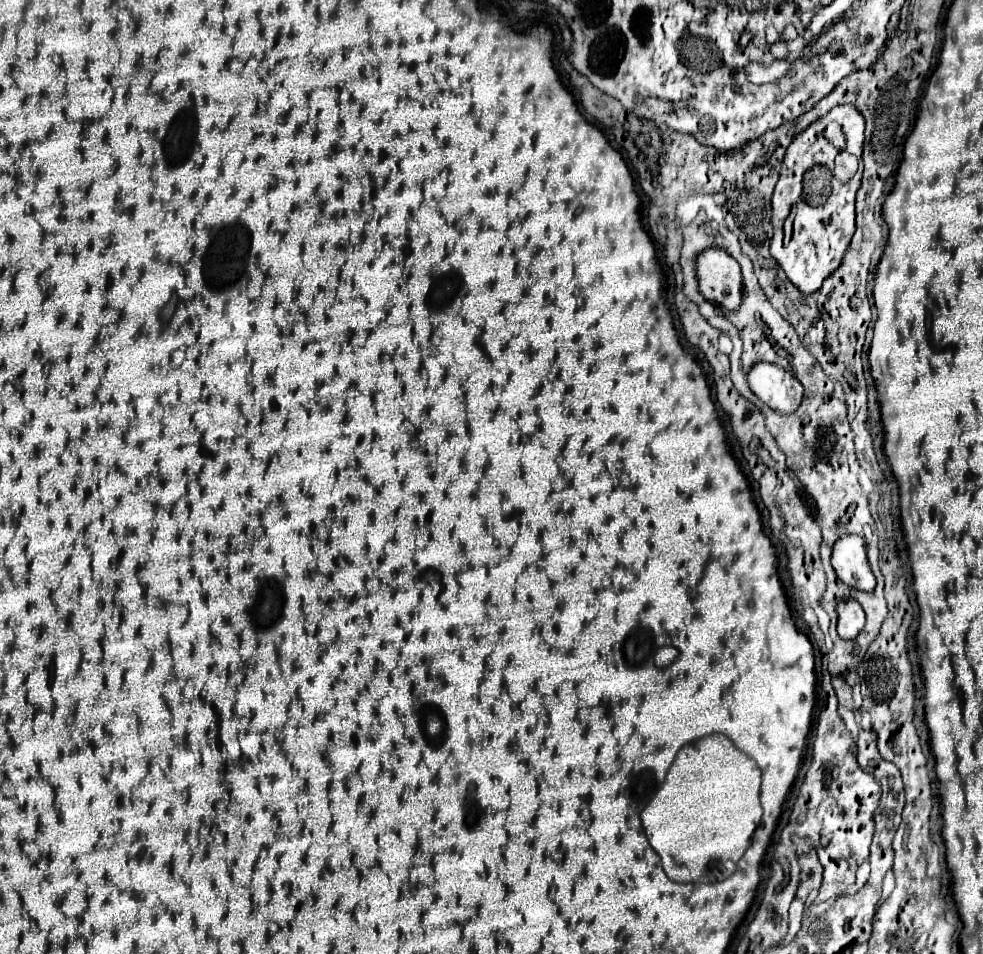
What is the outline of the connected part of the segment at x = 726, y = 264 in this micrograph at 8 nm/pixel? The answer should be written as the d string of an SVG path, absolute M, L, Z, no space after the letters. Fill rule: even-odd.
M708 248L698 256L696 270L702 296L728 312L736 312L744 286L738 262L720 248Z

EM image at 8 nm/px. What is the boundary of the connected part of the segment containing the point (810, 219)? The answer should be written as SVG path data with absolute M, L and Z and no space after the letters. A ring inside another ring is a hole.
M838 106L820 120L812 122L786 150L780 180L772 196L774 238L770 244L770 254L782 266L788 280L802 292L802 296L822 288L822 282L842 264L842 258L850 246L854 234L854 198L860 188L862 164L848 184L840 184L832 170L834 158L840 150L848 150L860 158L862 144L864 118L854 106Z

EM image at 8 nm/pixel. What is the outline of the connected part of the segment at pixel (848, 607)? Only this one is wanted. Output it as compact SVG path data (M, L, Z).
M846 600L838 604L838 634L842 640L856 640L866 626L864 610L858 602Z

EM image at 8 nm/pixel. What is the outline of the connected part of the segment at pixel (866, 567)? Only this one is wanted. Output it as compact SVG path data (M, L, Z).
M844 536L832 550L832 566L838 578L856 590L874 592L876 578L866 558L866 544L858 536Z

